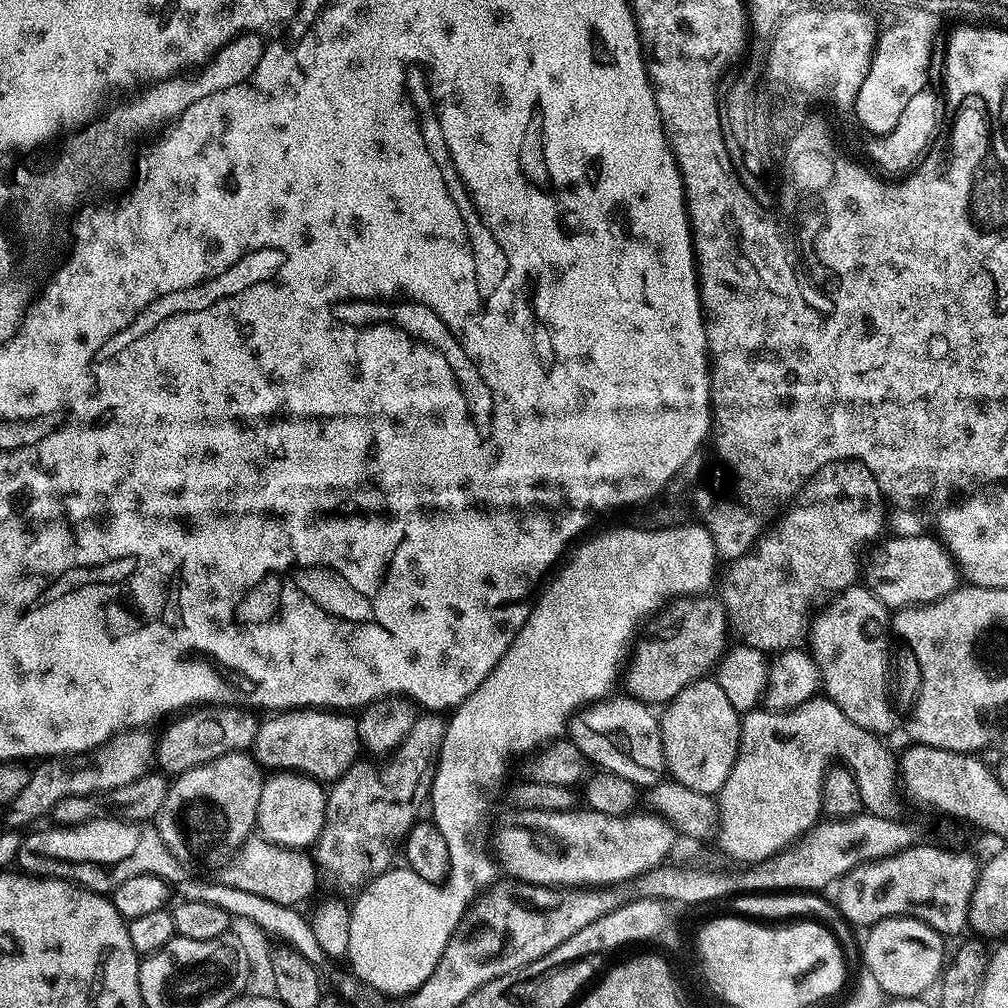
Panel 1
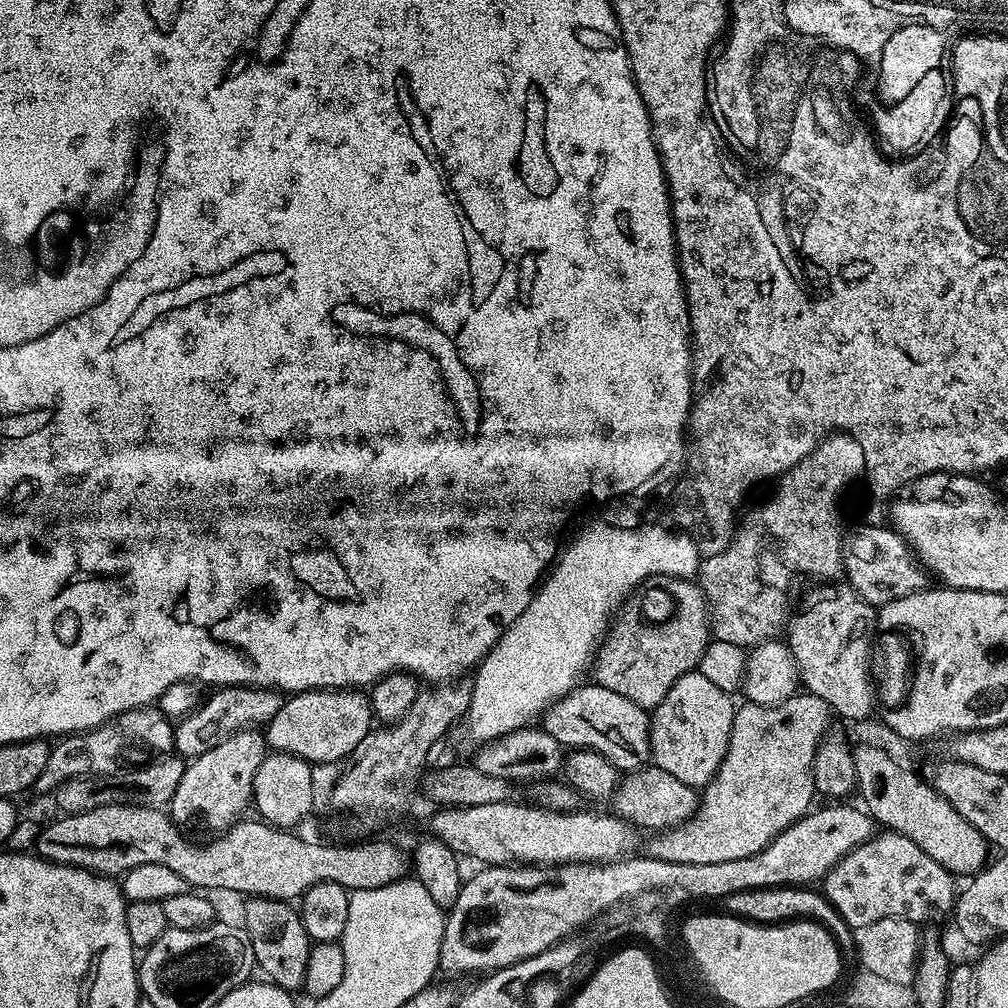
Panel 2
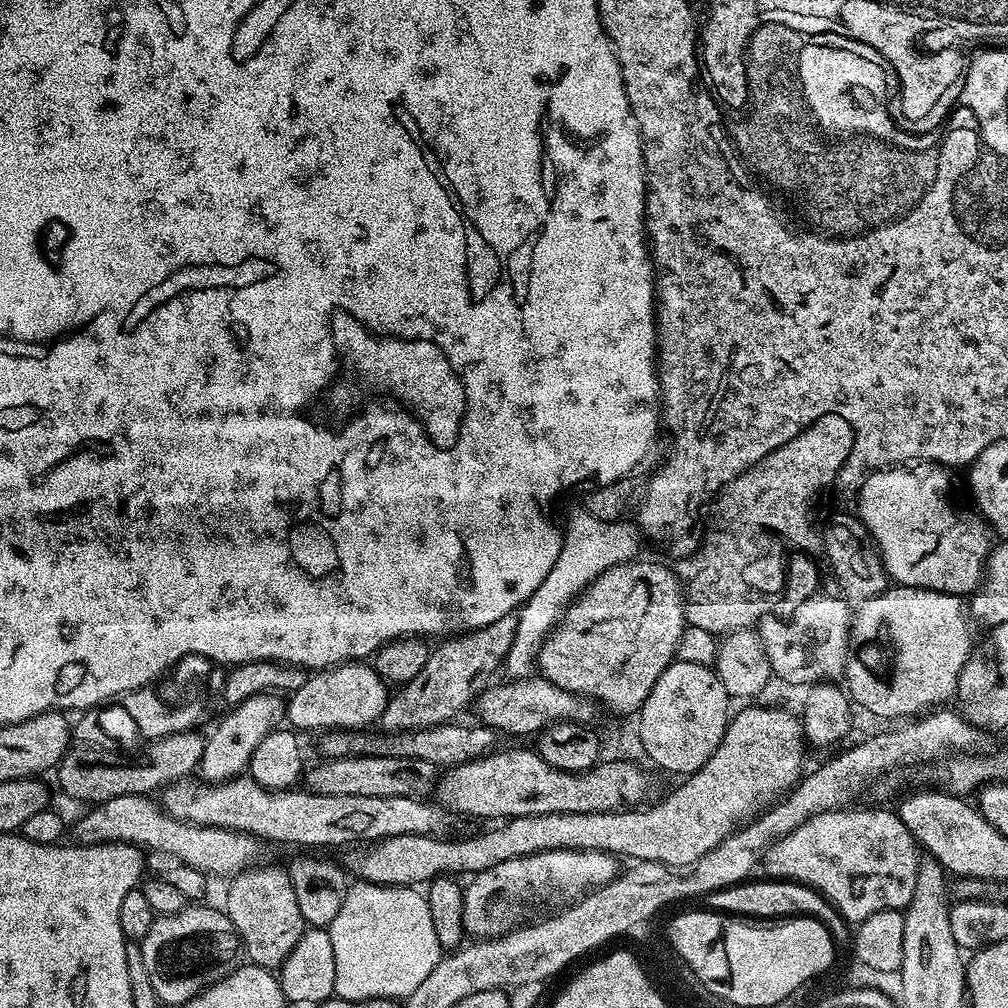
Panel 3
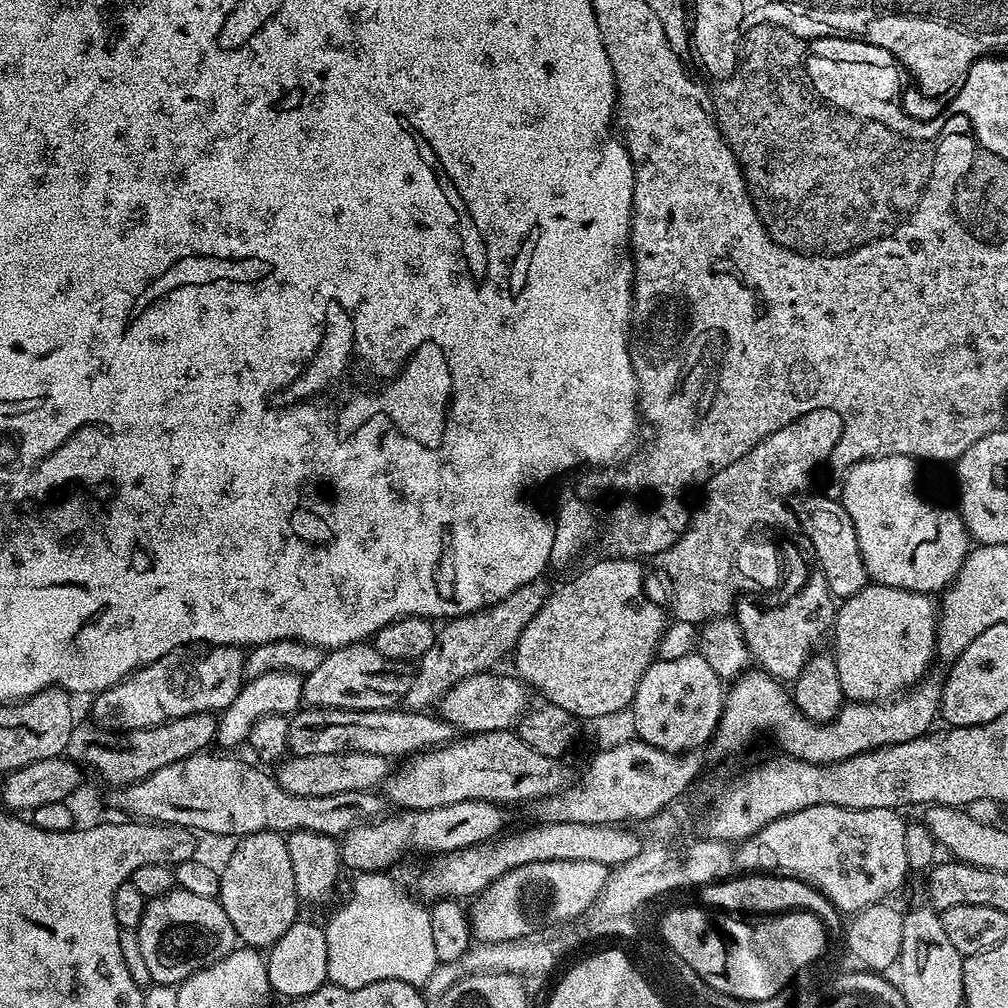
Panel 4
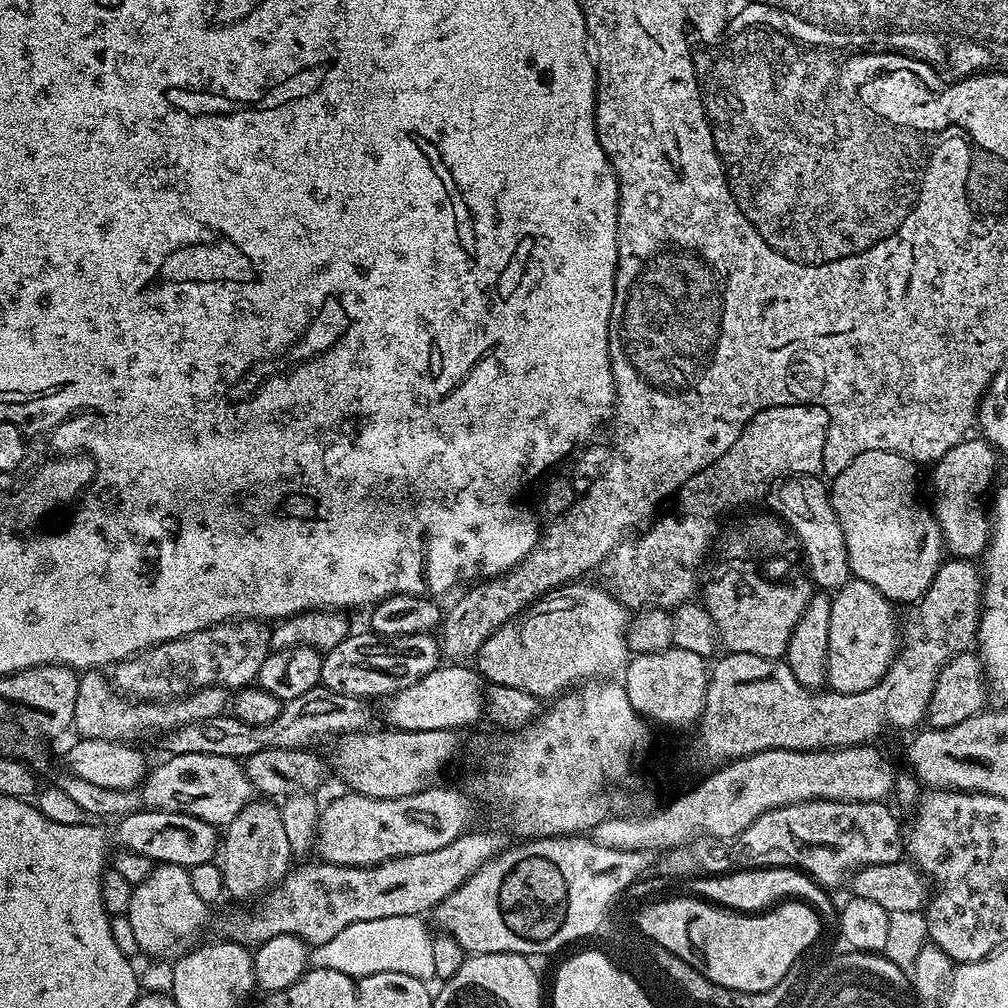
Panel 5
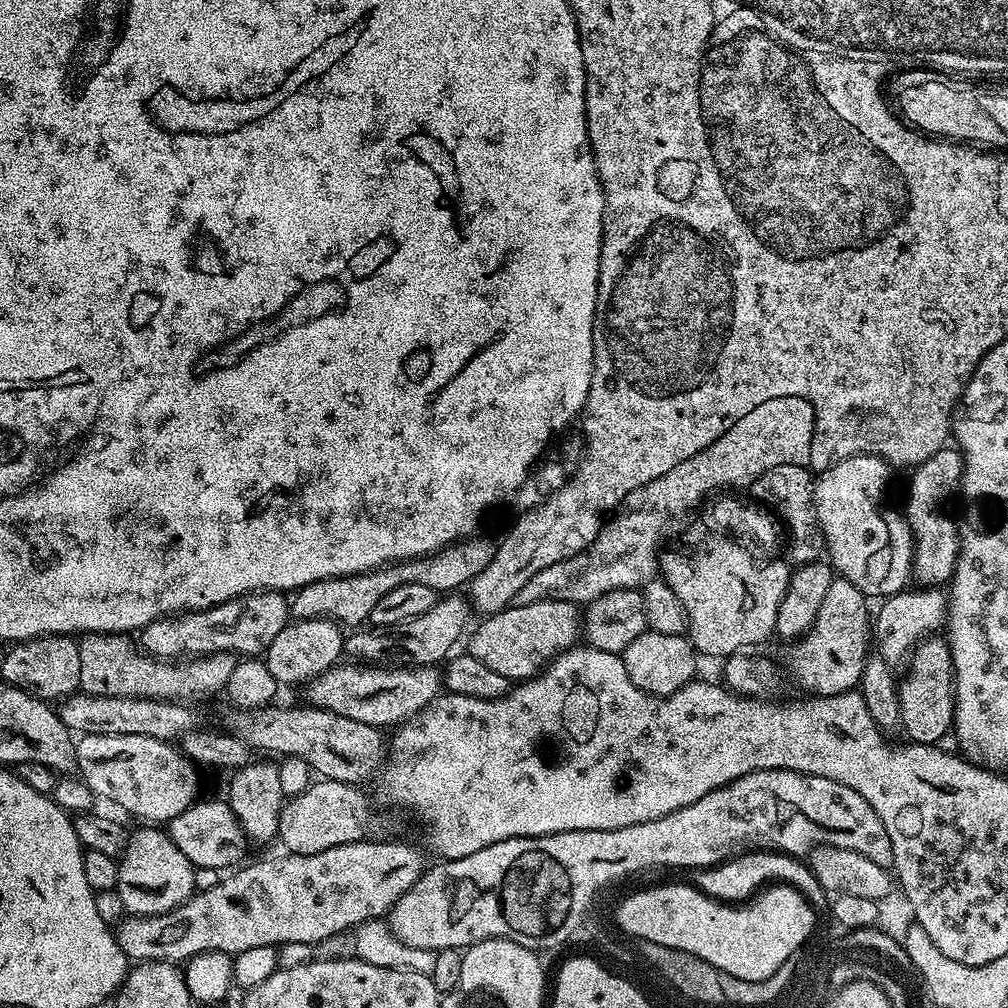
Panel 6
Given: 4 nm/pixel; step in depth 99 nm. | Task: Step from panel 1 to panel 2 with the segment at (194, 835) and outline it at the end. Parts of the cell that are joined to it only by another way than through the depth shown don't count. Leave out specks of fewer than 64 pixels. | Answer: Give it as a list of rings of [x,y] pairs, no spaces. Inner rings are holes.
[[[245,730],[235,732],[218,746],[206,750],[206,754],[195,757],[185,767],[178,790],[174,790],[170,805],[172,823],[181,830],[193,828],[196,832],[212,832],[208,834],[227,832],[252,804],[254,774],[258,774],[258,766],[262,766],[265,755],[265,733]]]

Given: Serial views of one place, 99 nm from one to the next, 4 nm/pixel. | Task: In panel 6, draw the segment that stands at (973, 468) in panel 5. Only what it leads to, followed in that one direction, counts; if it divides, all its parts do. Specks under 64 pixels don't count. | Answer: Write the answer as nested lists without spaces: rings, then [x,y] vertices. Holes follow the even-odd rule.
[[[952,446],[939,448],[926,462],[911,469],[902,515],[912,527],[912,574],[915,583],[924,588],[947,585],[960,557],[960,530],[954,516],[952,520],[948,513],[948,503],[952,500],[952,491],[959,489],[963,471],[961,453]]]

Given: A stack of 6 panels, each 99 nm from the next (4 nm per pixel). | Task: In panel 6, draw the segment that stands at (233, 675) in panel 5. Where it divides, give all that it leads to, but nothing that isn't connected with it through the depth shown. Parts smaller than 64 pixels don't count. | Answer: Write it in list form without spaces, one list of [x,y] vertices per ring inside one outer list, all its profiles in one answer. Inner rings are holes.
[[[249,592],[247,596],[239,596],[213,608],[205,608],[203,612],[184,612],[175,616],[165,616],[163,620],[155,620],[153,624],[145,626],[138,642],[147,655],[155,656],[161,662],[172,662],[177,658],[215,656],[218,652],[230,652],[240,658],[256,658],[267,653],[270,642],[274,642],[275,636],[289,622],[290,600],[285,593]]]

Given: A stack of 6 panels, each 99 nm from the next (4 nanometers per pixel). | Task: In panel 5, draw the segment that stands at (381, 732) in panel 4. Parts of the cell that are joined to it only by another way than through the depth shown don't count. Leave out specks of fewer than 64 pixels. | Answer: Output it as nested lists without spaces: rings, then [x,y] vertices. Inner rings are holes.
[[[317,686],[298,694],[298,698],[287,701],[281,707],[278,718],[269,724],[247,724],[238,717],[225,714],[206,718],[202,722],[179,724],[167,733],[164,744],[171,755],[178,754],[218,754],[231,760],[243,761],[250,754],[267,748],[306,748],[313,747],[312,740],[339,738],[350,732],[362,732],[372,720],[372,708],[367,699],[358,696],[338,694],[334,690]]]

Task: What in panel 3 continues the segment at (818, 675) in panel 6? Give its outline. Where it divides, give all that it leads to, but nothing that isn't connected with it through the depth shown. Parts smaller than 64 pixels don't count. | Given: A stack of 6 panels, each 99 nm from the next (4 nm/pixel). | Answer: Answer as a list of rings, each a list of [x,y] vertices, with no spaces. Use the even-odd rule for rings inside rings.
[[[890,586],[874,598],[859,601],[852,618],[851,643],[853,645],[868,644],[875,638],[876,632],[884,631],[896,647],[896,657],[892,660],[892,677],[889,680],[875,676],[862,661],[856,658],[849,659],[842,680],[853,705],[857,709],[865,708],[872,716],[881,716],[884,720],[890,720],[886,722],[900,722],[905,718],[916,718],[937,706],[947,705],[949,703],[947,700],[951,701],[956,695],[962,668],[974,655],[971,623],[973,624],[973,621],[970,619],[969,609],[961,597],[925,588]]]

